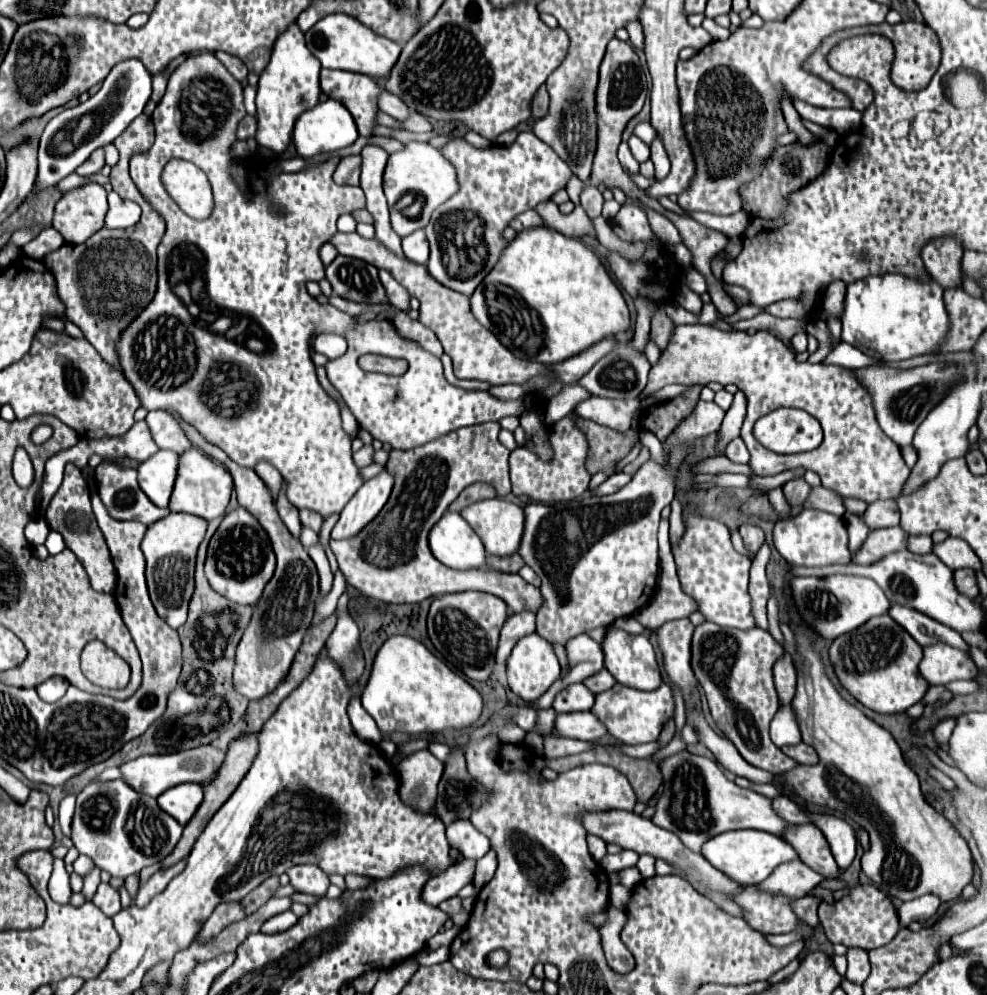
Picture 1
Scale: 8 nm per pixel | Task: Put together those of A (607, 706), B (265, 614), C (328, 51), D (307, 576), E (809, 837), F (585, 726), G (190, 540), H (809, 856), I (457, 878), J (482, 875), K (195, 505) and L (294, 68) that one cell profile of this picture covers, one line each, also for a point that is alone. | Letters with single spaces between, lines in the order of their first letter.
A
B D
C
E H
F
G
I
J
K
L

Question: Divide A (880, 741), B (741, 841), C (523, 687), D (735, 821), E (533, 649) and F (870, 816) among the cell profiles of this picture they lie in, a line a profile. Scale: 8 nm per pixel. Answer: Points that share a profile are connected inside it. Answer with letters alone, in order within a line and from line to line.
A F
B
C E
D

